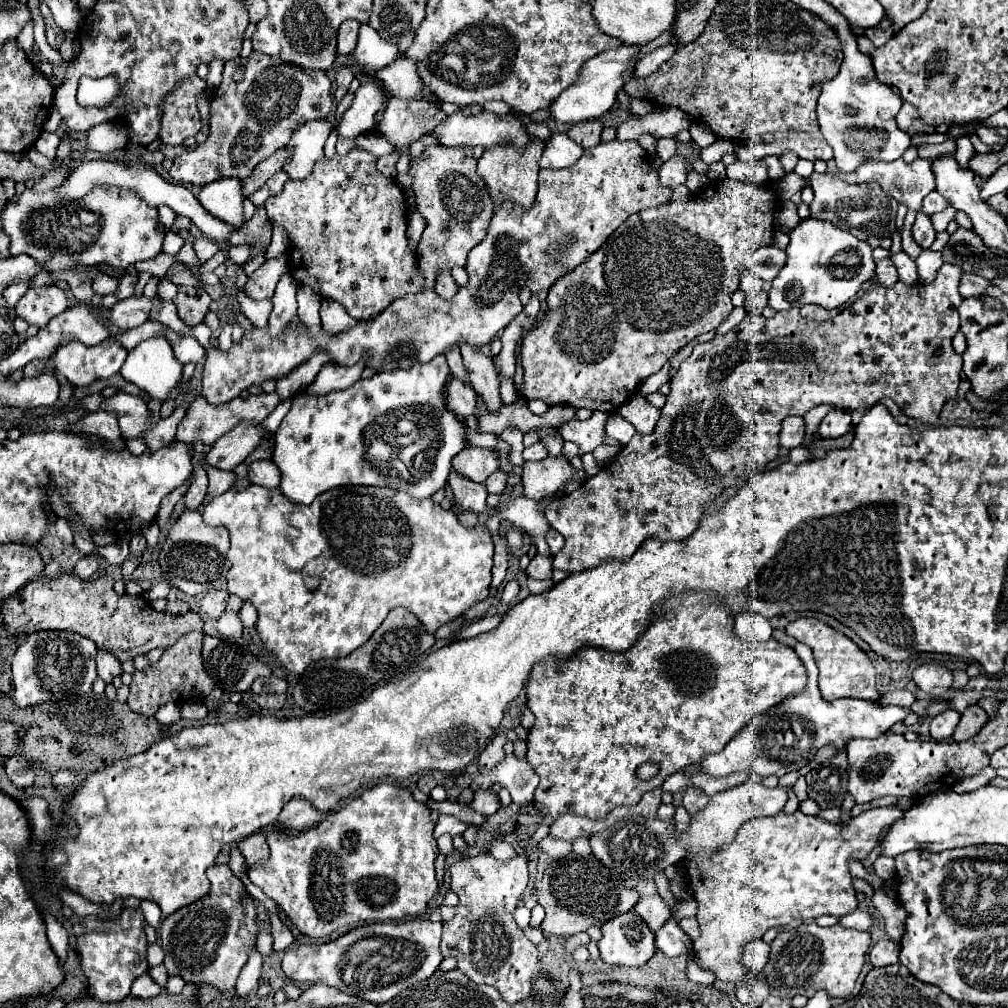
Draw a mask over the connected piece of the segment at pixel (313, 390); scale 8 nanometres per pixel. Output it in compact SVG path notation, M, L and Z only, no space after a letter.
M326 363L306 391L310 395L328 395L332 391L344 391L360 379L362 371L362 363L356 363L354 367L334 367L334 363Z

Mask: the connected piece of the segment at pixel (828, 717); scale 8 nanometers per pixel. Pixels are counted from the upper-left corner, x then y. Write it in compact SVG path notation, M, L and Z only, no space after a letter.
M796 643L794 651L804 661L808 669L808 687L802 695L796 695L794 699L788 699L780 703L780 707L774 707L774 711L768 711L766 715L758 715L754 723L748 723L742 733L738 733L722 753L708 755L700 761L700 771L714 775L714 777L726 777L730 773L752 769L760 777L776 775L782 777L790 771L800 771L808 761L814 757L814 753L834 743L838 749L844 747L846 741L856 737L876 739L878 735L886 733L894 723L904 721L908 709L904 707L882 707L872 701L844 697L836 701L826 701L818 689L818 667L812 657L812 649L804 643Z

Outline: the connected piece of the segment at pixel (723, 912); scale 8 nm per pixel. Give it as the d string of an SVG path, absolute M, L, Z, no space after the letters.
M878 807L852 817L846 825L830 823L820 817L804 815L802 811L784 813L772 817L758 817L744 823L734 841L722 845L710 853L696 853L686 847L686 855L682 859L686 869L688 887L698 901L698 927L700 937L692 943L692 959L700 969L708 969L716 975L716 979L736 983L744 977L746 967L742 965L744 945L752 939L762 939L762 935L770 927L788 925L794 919L814 919L820 915L842 917L858 907L856 891L852 887L852 875L848 871L848 859L864 859L882 837L882 831L890 827L890 823L898 821L904 813L898 807Z

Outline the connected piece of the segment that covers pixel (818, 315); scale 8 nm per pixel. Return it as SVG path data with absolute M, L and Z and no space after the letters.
M812 303L812 305L806 305L806 307L800 307L800 313L802 313L802 317L806 317L806 319L818 319L818 321L826 321L826 319L832 319L832 317L836 317L844 307L848 307L848 303L846 305L842 305L842 307L836 307L836 309L824 309L824 307L820 307L820 305L816 305L816 303Z

